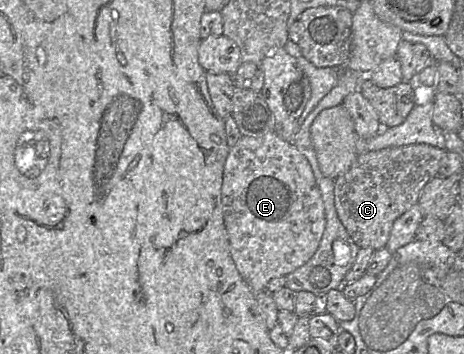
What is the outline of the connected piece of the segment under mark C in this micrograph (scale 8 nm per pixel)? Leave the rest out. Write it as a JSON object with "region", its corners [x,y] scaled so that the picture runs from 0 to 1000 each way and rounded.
{"region":[[[888,407],[778,432],[754,477],[720,508],[728,616],[776,703],[832,698],[849,624],[901,576],[909,534],[942,497],[961,429],[920,407]]]}

